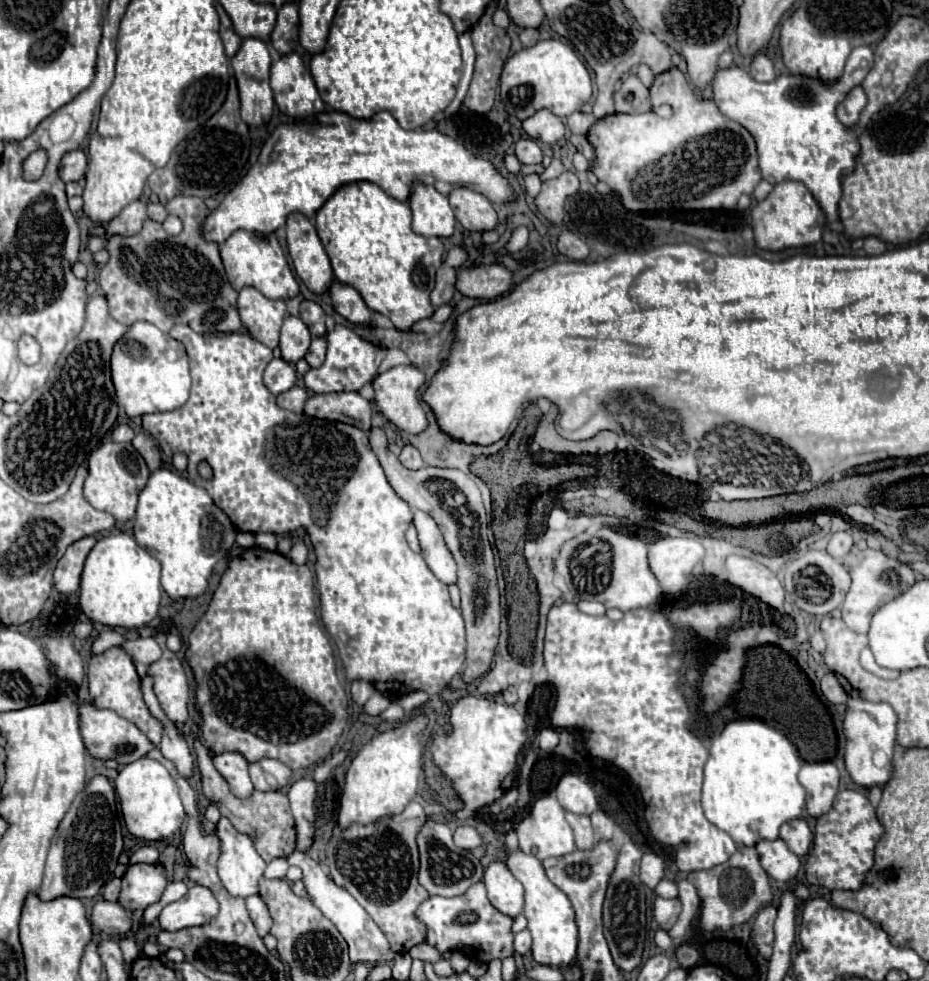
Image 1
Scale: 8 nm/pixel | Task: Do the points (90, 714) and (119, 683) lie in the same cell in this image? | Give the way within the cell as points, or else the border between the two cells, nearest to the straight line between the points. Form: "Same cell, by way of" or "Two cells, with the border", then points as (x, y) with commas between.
Two cells, with the border (89, 699), (92, 703), (95, 703), (95, 706), (114, 710), (121, 718), (125, 718), (125, 720), (135, 724), (154, 744), (155, 748)

